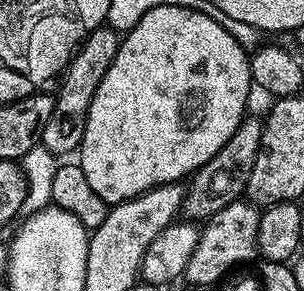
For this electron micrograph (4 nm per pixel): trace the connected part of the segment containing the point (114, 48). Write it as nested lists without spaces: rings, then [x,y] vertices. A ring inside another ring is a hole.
[[[98,25],[94,31],[83,38],[79,48],[74,52],[74,58],[66,66],[58,91],[54,95],[52,117],[48,117],[48,125],[44,125],[41,147],[55,157],[70,157],[82,145],[84,125],[88,121],[88,109],[92,105],[92,97],[96,97],[96,89],[100,89],[100,81],[104,81],[104,73],[108,73],[108,65],[118,52],[120,42],[119,32],[113,31],[109,25]]]

